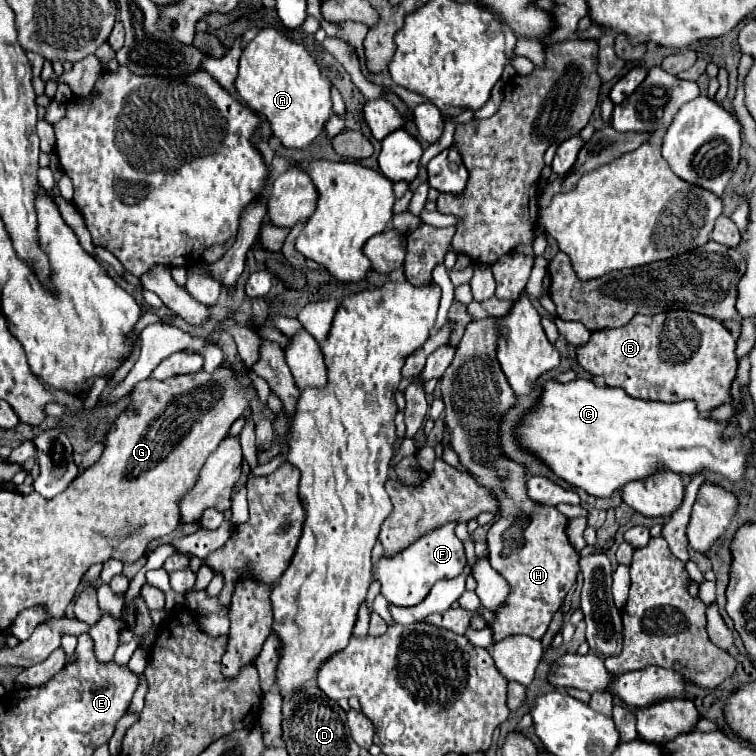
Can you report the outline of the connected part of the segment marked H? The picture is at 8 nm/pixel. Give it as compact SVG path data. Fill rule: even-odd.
M495 316L483 318L483 320L473 320L469 328L465 328L465 334L457 346L457 354L447 368L447 372L441 378L441 392L443 392L443 402L445 402L445 428L451 436L451 446L459 454L459 462L467 472L475 478L479 486L489 488L489 494L493 494L499 502L499 518L493 522L487 534L487 544L489 544L489 562L491 566L507 578L511 584L511 592L507 600L503 602L501 608L497 608L497 618L495 622L487 622L489 628L495 632L495 640L513 636L513 634L527 634L531 638L543 638L543 634L549 628L549 622L553 614L559 610L563 604L567 592L575 584L575 578L579 574L579 552L571 546L565 526L567 518L561 516L561 512L553 506L541 506L539 502L533 502L527 494L527 466L519 464L511 458L507 458L501 450L499 444L499 426L501 418L517 406L517 398L501 370L501 364L497 362L497 342L499 342L499 330L501 330L501 320Z

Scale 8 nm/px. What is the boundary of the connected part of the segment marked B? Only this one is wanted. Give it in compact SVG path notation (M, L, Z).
M671 310L657 316L637 314L637 318L629 322L629 326L593 332L591 340L585 346L577 348L577 362L593 376L601 376L607 386L623 388L633 398L659 402L695 400L699 410L707 414L717 406L731 402L731 388L737 380L735 346L735 338L719 320L695 312Z

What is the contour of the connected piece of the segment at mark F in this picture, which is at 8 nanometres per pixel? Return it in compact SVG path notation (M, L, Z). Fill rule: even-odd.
M445 524L439 530L421 536L417 542L393 558L381 558L375 578L381 582L381 594L389 604L415 606L429 594L437 580L459 576L465 570L465 564L465 548L463 542L455 536L455 524Z

